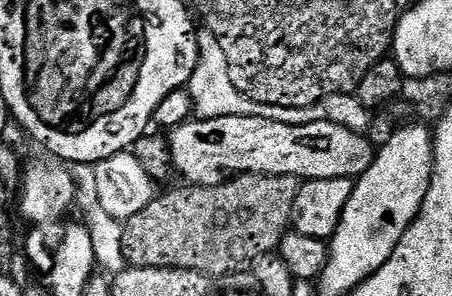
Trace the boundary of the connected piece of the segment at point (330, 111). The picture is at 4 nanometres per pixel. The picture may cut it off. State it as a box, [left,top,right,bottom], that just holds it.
[186,30,373,133]

